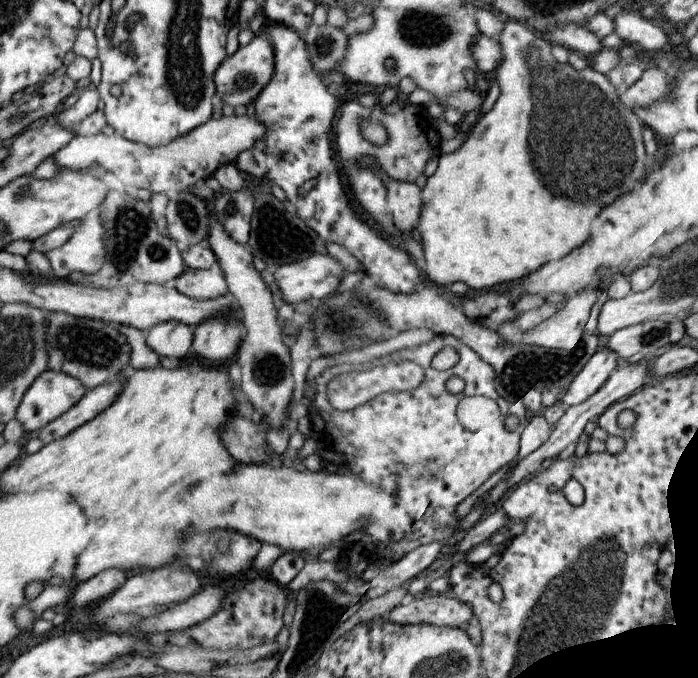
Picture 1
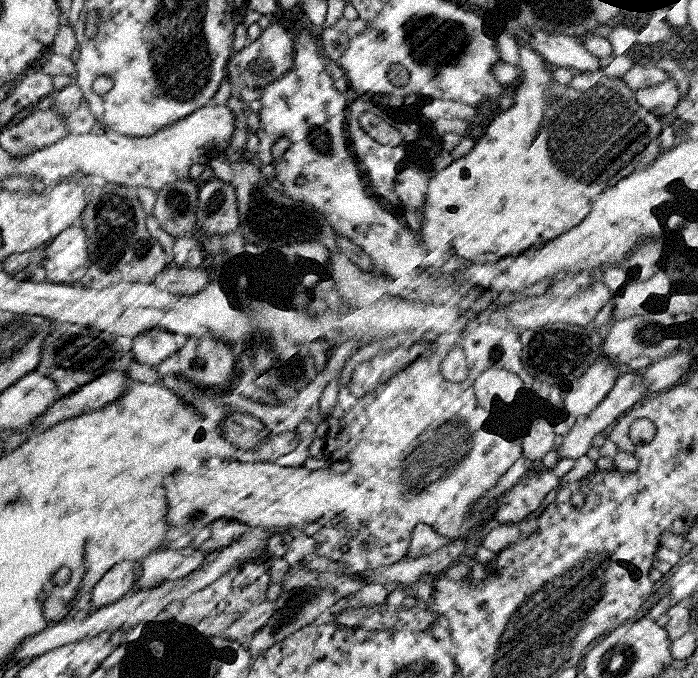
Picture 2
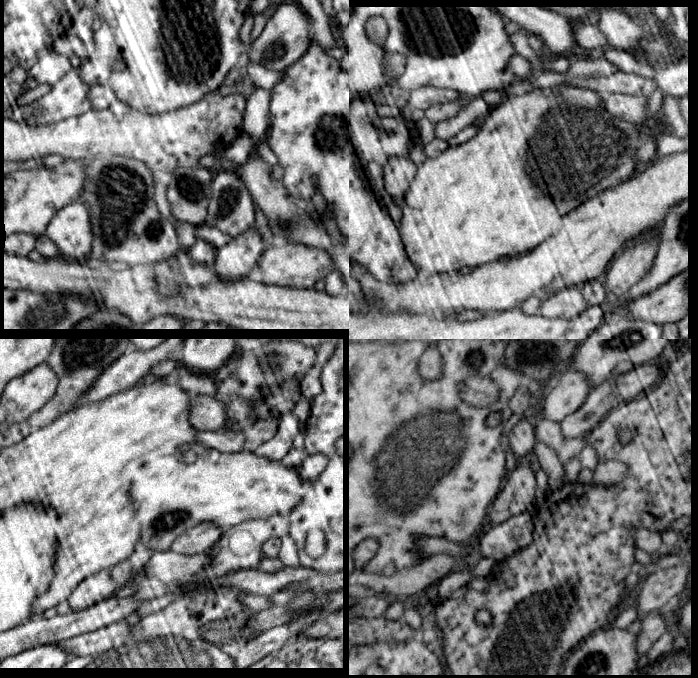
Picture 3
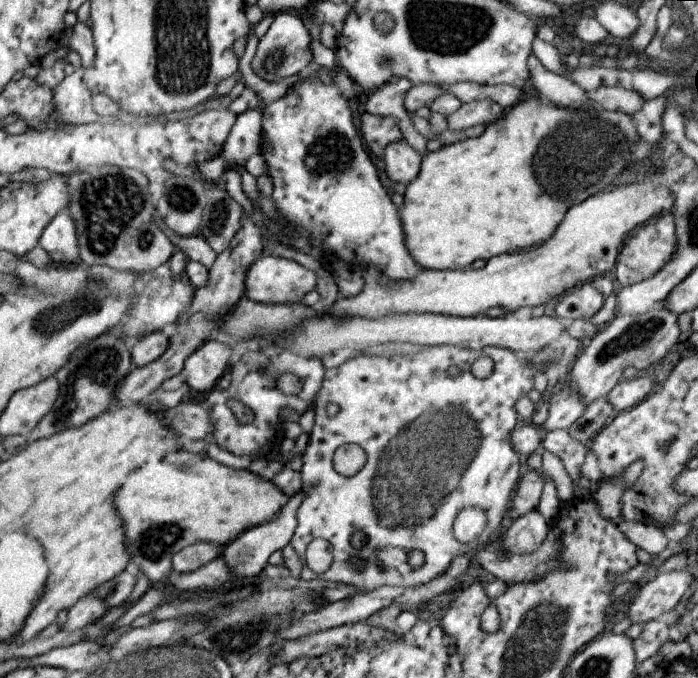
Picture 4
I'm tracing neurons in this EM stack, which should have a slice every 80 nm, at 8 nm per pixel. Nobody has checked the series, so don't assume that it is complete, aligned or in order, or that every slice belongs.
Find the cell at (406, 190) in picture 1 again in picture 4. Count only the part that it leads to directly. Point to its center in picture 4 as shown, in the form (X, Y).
(401, 164)

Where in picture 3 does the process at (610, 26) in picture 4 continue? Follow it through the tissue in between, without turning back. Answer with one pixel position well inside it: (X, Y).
(621, 33)

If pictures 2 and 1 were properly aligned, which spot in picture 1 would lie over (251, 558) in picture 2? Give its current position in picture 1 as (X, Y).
(261, 591)

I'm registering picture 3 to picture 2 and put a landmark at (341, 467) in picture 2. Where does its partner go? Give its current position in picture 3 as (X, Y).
(327, 454)

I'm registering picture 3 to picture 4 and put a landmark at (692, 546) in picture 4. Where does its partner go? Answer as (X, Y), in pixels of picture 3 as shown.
(685, 543)

